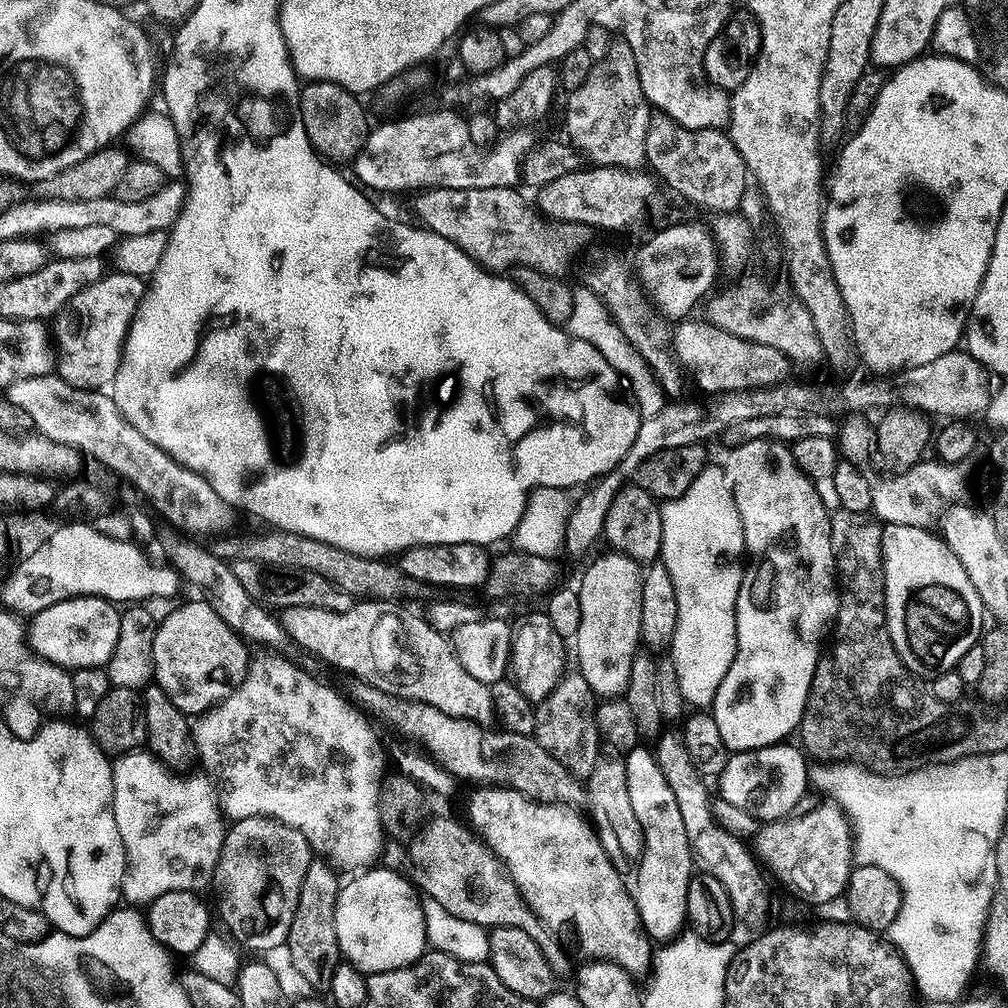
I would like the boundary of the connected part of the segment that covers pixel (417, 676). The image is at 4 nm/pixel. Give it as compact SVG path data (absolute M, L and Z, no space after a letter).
M364 598L359 602L353 603L352 608L345 612L330 612L328 610L313 608L311 606L289 608L283 613L282 623L284 626L284 632L287 634L289 641L291 641L293 645L296 643L298 647L305 648L310 655L317 656L322 663L329 664L330 667L337 668L340 672L352 672L348 674L351 674L355 677L355 679L361 680L362 682L369 684L390 696L396 696L399 700L410 700L415 704L424 704L427 708L438 709L438 711L450 718L469 720L470 722L481 726L488 726L488 723L493 723L493 721L496 720L494 706L492 705L491 687L487 684L483 684L482 682L478 682L478 678L473 678L473 676L462 667L462 662L458 662L458 658L452 652L449 637L445 635L445 633L432 628L427 619L420 618L420 620L411 620L410 617L403 616L400 612L395 612L395 610L392 609L392 606L385 606L381 603L381 601Z

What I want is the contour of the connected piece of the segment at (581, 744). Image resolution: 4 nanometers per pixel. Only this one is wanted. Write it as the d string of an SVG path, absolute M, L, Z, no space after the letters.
M565 674L551 694L536 705L536 741L542 750L558 758L558 762L577 778L586 778L602 754L602 737L595 724L597 703L598 697L590 690L586 678L579 674Z

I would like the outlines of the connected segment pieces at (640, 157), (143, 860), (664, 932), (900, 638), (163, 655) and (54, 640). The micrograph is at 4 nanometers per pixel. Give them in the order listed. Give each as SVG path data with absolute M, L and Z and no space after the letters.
M613 39L606 58L593 63L590 74L578 90L567 93L564 128L573 146L588 156L593 165L609 164L615 168L634 168L645 163L644 147L650 119L650 105L642 94L638 62L624 40Z
M147 750L121 752L112 760L112 809L124 847L123 899L132 906L147 906L171 892L199 893L213 883L222 850L226 817L220 811L218 788L207 775L179 776Z
M643 746L631 748L624 756L624 765L630 806L638 818L638 826L644 831L644 852L635 865L634 887L640 927L653 941L667 942L679 936L686 924L686 894L694 875L690 842L686 838L678 798L674 798L674 790L670 790L670 782L666 782L666 774L662 774L658 766L655 751Z
M884 524L884 533L882 534L882 554L884 555L884 615L888 618L888 633L894 642L894 650L898 650L898 654L902 658L902 662L908 668L909 672L917 678L936 678L941 674L948 674L953 671L958 662L958 658L962 658L962 654L966 654L966 650L970 650L970 646L980 643L980 637L986 627L986 609L982 598L978 594L978 590L974 590L974 582L970 582L970 574L966 574L966 570L962 570L962 562L958 562L955 554L949 550L948 544L939 535L936 536L932 530L928 528L919 528L918 526L898 526L897 524Z
M202 598L189 604L180 604L165 620L156 625L154 634L154 662L152 674L155 683L168 695L170 702L178 706L184 715L195 718L229 696L242 678L246 678L250 663L249 645L238 633L230 630L218 614Z
M75 596L63 600L31 617L26 628L28 644L42 658L69 670L104 668L118 642L120 613L121 609L113 601L103 600L101 596Z

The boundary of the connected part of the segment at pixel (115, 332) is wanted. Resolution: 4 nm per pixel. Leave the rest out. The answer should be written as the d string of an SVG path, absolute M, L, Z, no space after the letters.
M109 271L98 282L86 286L54 317L54 334L58 343L58 374L70 386L75 388L91 388L104 390L111 385L112 379L118 374L120 359L124 357L124 340L132 325L134 314L144 297L146 284L141 277L125 272Z

